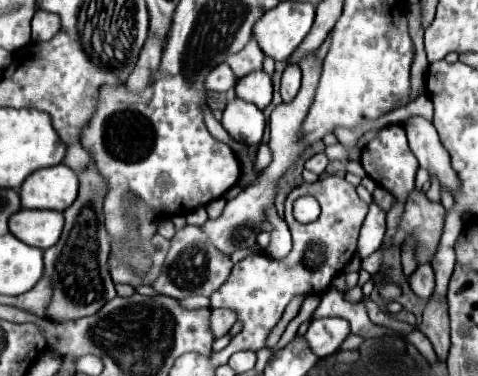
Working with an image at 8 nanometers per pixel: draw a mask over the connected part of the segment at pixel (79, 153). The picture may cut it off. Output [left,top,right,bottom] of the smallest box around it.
[64,144,90,173]

